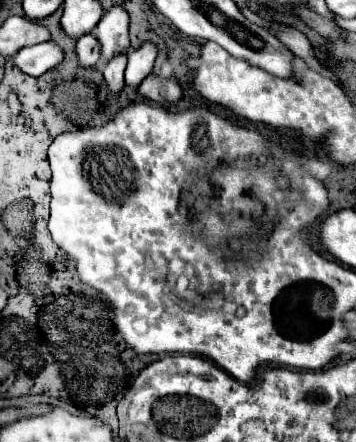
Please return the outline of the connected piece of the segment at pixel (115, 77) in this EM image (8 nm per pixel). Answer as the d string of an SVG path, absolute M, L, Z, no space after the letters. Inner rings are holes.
M122 52L122 54L112 56L108 60L106 68L104 68L104 78L106 78L108 90L112 94L118 94L124 88L124 70L126 70L126 64L128 64L128 52Z

